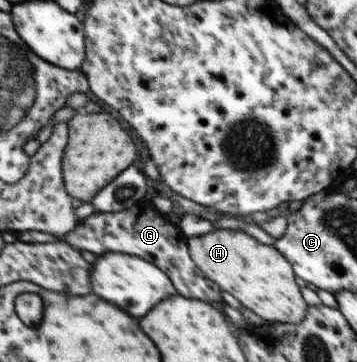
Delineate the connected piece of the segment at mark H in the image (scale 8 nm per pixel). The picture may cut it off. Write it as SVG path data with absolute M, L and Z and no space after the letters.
M216 229L206 235L188 239L190 257L194 263L218 283L224 291L232 293L246 309L268 322L299 324L306 316L308 305L300 295L300 287L294 279L292 265L270 245L264 245L244 231Z

